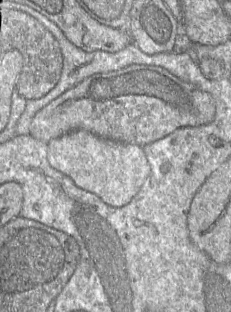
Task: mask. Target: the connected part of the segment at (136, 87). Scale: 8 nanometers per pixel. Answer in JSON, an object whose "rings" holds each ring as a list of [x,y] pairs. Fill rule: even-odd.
{"rings":[[[133,64],[119,70],[92,75],[61,94],[36,113],[29,134],[48,144],[49,141],[72,131],[86,130],[106,140],[145,146],[178,128],[208,124],[214,119],[215,112],[215,102],[209,93],[180,80],[164,68]]]}

